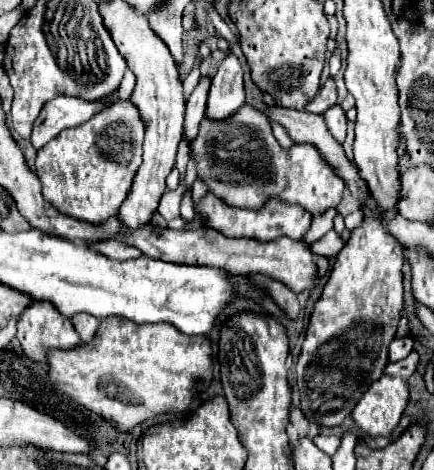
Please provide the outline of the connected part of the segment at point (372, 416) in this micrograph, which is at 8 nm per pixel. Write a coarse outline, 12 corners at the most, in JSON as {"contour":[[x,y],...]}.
{"contour":[[384,374],[352,418],[368,436],[390,436],[408,406],[408,382]]}

